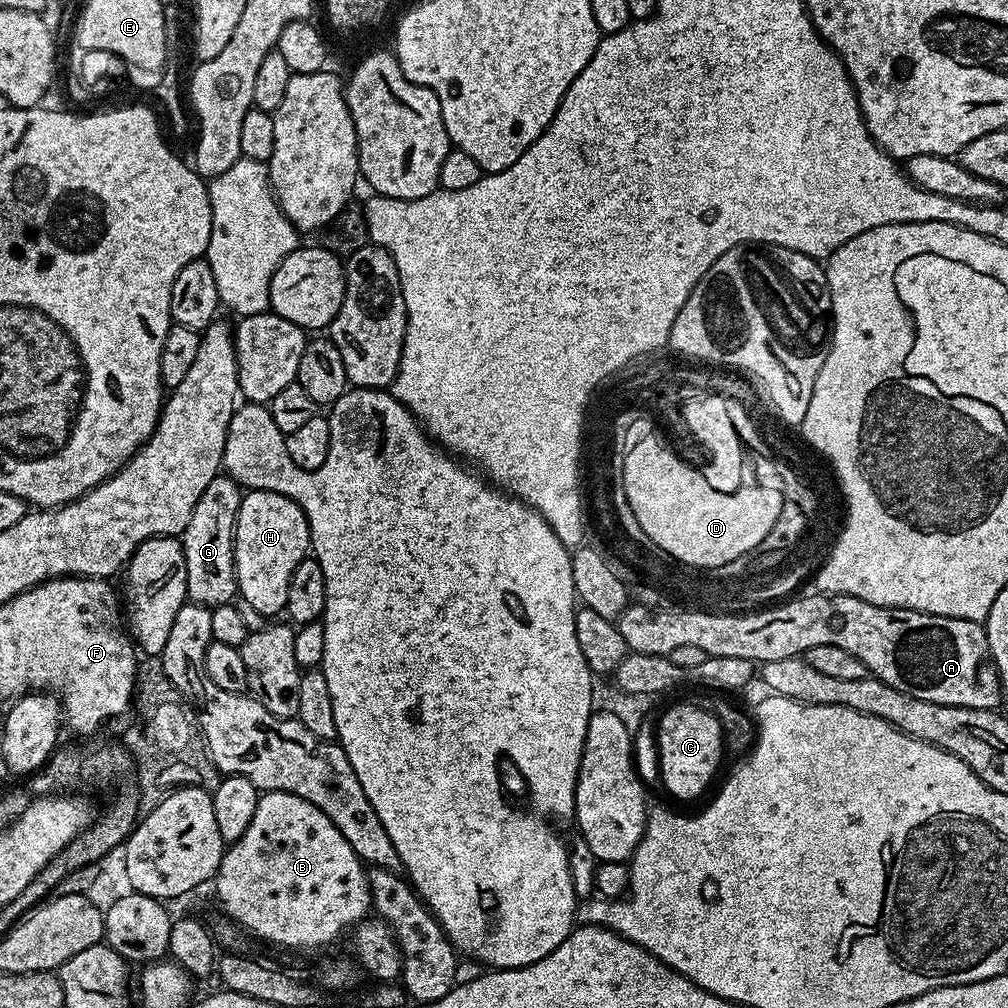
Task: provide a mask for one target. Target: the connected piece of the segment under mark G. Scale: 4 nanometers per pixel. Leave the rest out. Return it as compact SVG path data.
M218 474L206 486L202 498L194 506L190 514L190 522L182 533L182 543L186 566L187 599L193 604L202 604L206 608L217 608L223 604L231 604L237 599L236 583L236 515L240 509L242 488L237 481L227 474Z

